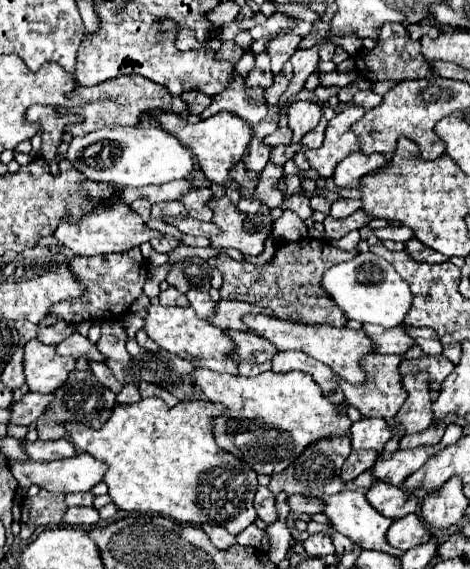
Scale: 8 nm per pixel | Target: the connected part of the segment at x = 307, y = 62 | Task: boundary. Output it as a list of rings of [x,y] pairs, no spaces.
[[[322,39],[320,43],[316,43],[314,47],[310,47],[310,49],[298,49],[292,57],[290,57],[290,63],[292,63],[292,67],[294,67],[294,77],[292,77],[292,81],[290,81],[290,85],[288,85],[288,91],[282,95],[282,103],[288,103],[290,101],[290,97],[294,95],[294,93],[298,93],[302,87],[304,87],[304,81],[316,71],[316,67],[318,67],[318,51],[320,51],[320,47],[324,45],[326,41]]]

